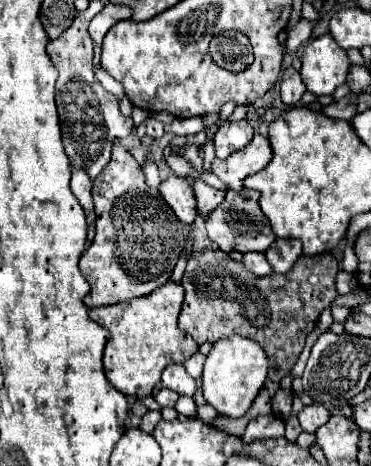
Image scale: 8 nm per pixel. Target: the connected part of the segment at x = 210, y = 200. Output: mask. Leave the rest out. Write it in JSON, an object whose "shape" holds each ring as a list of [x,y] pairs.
{"shape":[[[197,180],[193,184],[193,190],[195,190],[195,196],[197,196],[199,214],[205,216],[205,218],[209,216],[209,210],[217,208],[223,202],[223,198],[225,198],[225,192],[223,190],[217,190],[217,188],[205,184],[203,180]]]}

